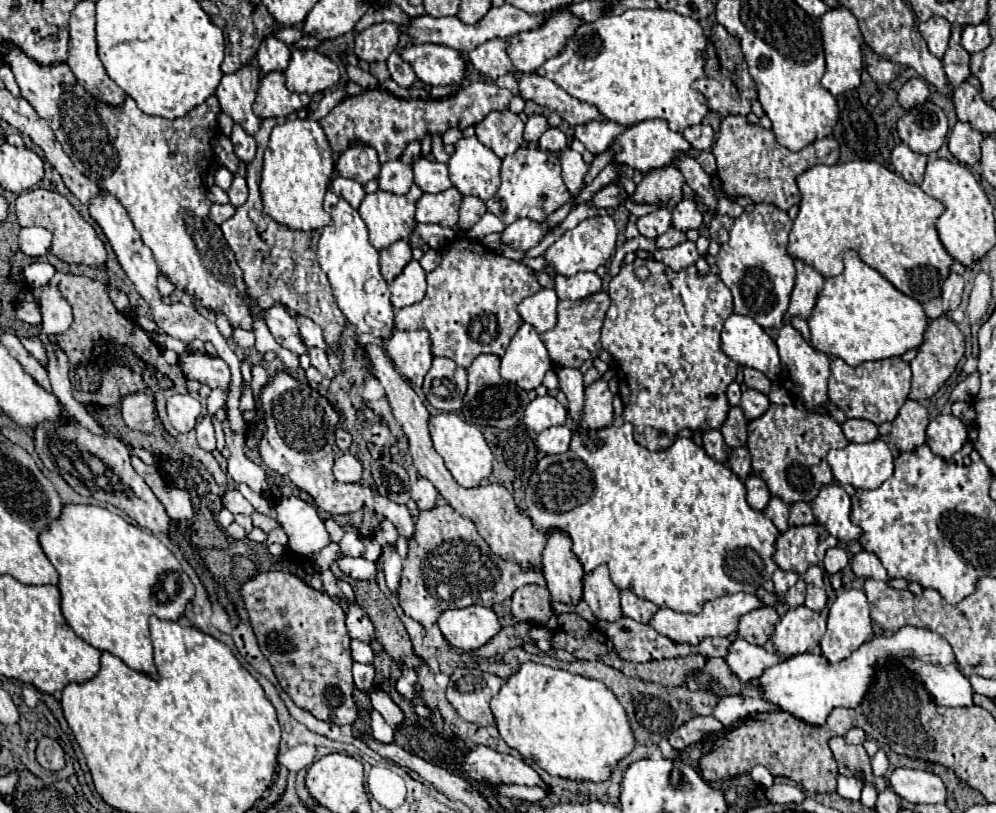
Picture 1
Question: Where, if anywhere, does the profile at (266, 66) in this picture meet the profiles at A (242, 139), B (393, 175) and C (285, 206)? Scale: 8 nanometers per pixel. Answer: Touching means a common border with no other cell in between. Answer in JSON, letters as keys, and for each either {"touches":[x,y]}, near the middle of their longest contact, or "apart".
{"A":"apart","B":"apart","C":"apart"}

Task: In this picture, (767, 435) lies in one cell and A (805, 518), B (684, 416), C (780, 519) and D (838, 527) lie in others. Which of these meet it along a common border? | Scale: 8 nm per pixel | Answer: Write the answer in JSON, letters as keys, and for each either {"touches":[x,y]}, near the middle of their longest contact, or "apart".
{"A":{"touches":[801,501]},"B":"apart","C":{"touches":[781,499]},"D":{"touches":[820,490]}}

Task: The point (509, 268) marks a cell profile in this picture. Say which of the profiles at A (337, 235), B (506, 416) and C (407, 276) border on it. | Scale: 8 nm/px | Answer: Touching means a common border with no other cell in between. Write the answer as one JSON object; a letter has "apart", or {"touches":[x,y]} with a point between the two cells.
{"A":{"touches":[393,319]},"B":{"touches":[481,354]},"C":{"touches":[422,297]}}

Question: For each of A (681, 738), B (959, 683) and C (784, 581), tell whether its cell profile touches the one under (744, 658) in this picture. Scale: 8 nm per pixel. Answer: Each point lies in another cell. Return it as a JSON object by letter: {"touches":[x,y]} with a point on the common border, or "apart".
{"A":"apart","B":{"touches":[765,670]},"C":"apart"}

